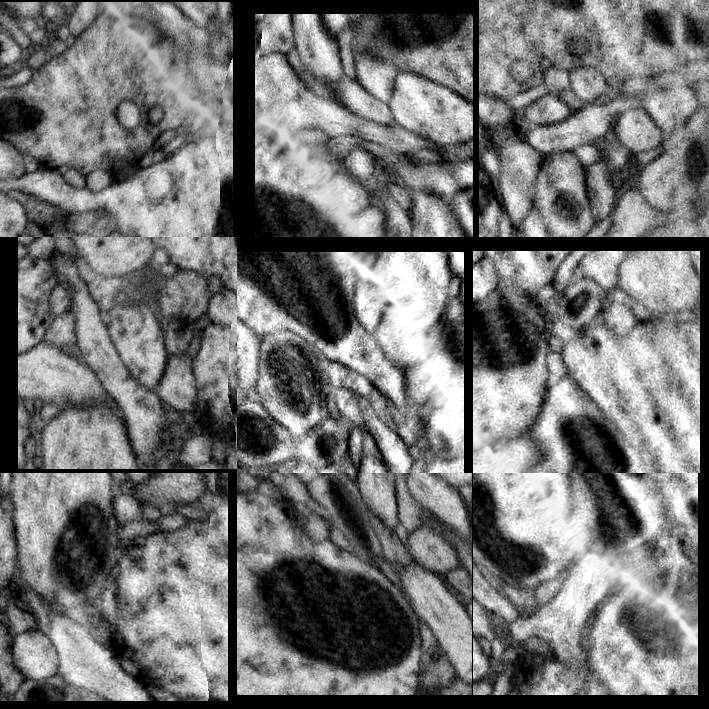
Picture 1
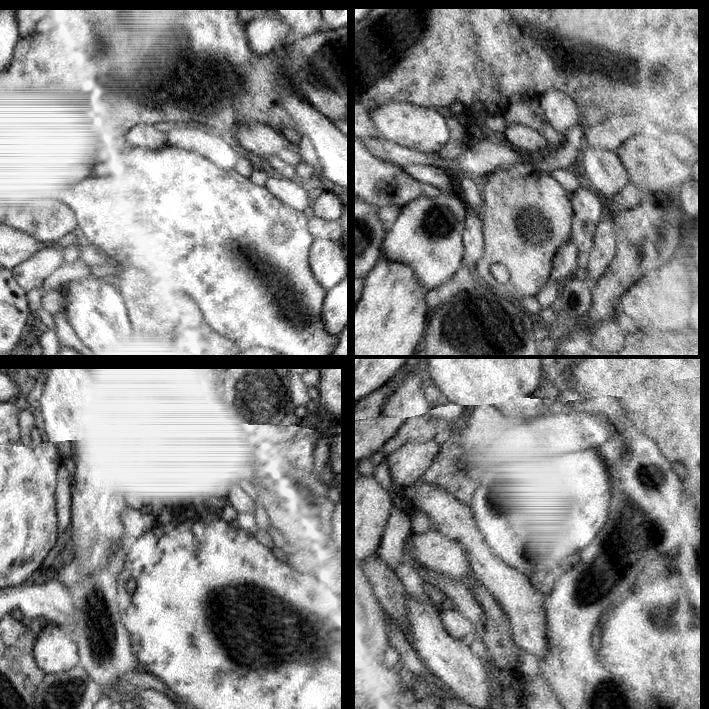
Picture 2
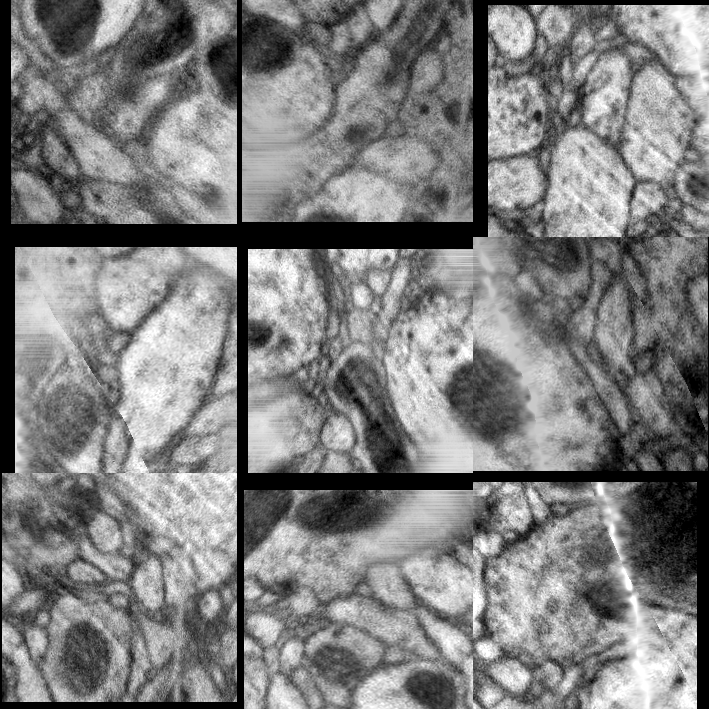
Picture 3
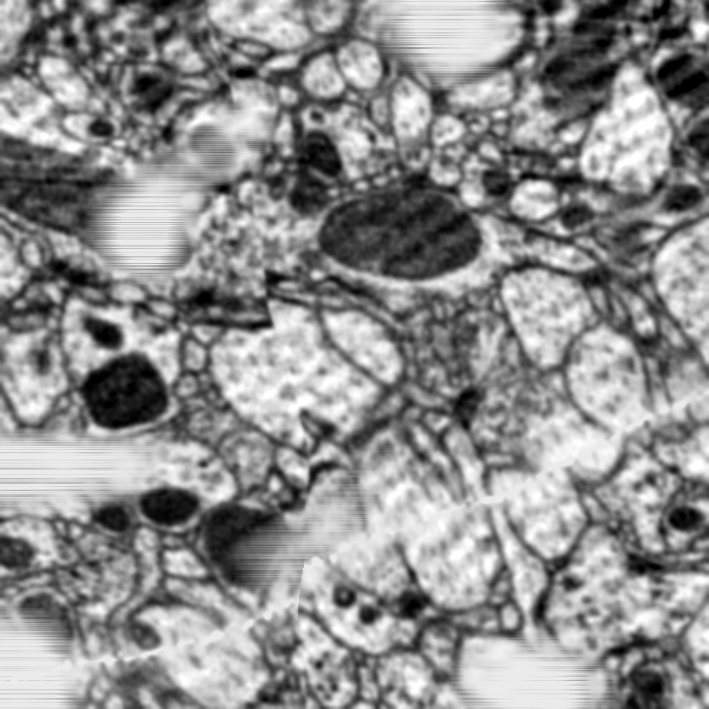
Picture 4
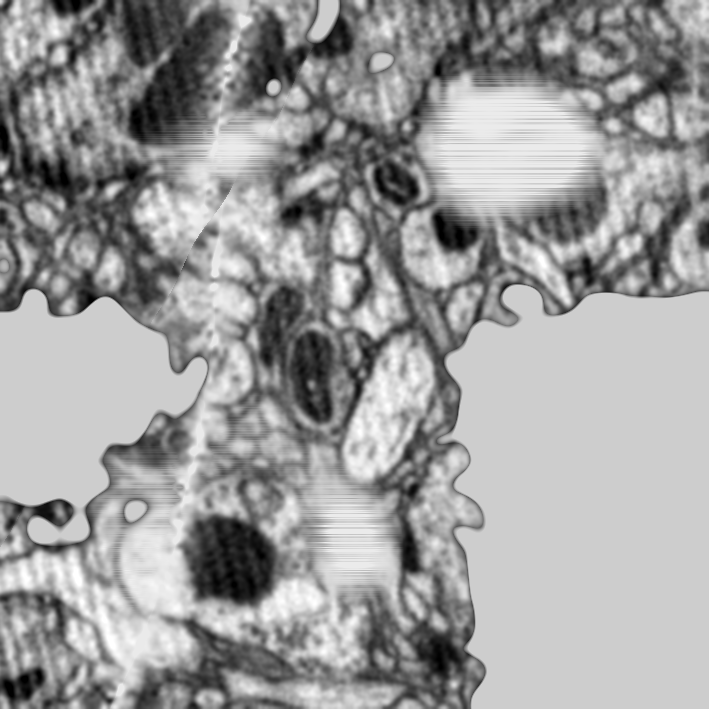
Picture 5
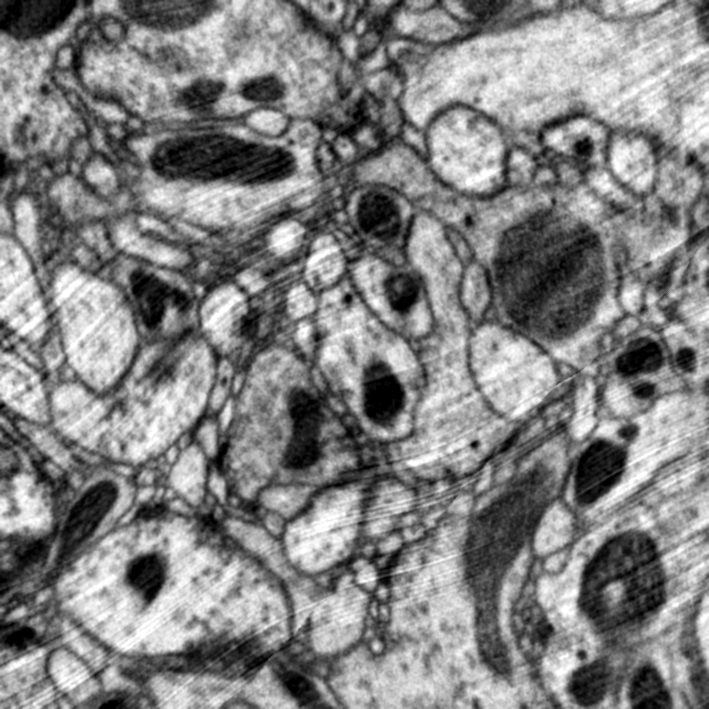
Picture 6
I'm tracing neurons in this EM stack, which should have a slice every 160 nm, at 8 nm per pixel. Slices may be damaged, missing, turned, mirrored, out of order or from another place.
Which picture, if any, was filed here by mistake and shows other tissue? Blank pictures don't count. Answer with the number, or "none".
4

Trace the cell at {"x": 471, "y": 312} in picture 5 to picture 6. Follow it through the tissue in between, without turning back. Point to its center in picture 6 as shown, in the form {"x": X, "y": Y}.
{"x": 475, "y": 293}

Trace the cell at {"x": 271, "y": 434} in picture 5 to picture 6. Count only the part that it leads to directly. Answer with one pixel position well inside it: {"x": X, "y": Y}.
{"x": 287, "y": 500}

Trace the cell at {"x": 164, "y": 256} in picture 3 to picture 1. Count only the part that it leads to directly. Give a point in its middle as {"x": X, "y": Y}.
{"x": 369, "y": 302}

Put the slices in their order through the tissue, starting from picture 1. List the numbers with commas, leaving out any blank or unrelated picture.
1, 2, 3, 5, 6

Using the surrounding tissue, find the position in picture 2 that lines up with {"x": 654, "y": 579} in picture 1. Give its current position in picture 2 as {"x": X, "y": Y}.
{"x": 669, "y": 585}

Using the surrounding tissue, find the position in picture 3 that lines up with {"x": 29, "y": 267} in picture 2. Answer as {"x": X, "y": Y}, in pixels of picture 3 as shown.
{"x": 557, "y": 65}

